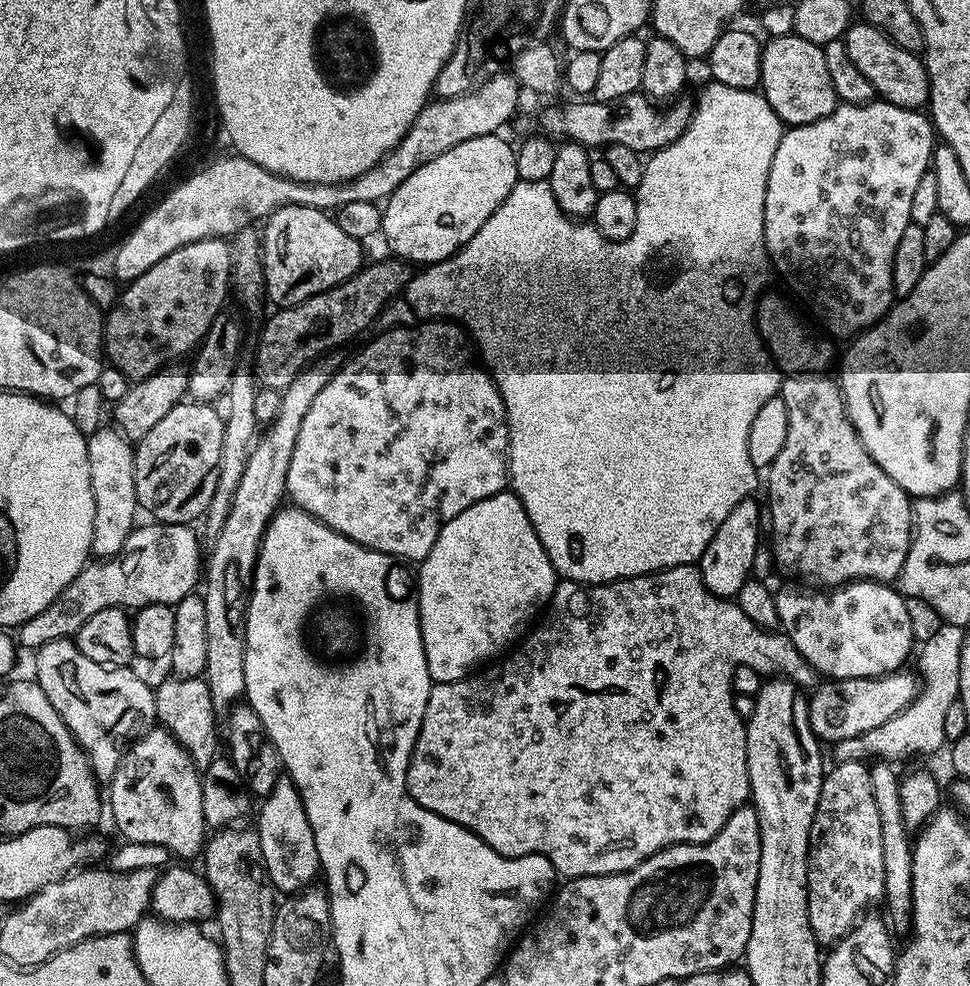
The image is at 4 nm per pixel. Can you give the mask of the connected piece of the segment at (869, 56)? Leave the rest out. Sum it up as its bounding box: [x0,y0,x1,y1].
[843,22,928,109]

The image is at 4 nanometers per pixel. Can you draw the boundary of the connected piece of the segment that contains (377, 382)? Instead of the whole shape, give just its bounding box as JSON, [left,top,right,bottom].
[286,318,509,562]

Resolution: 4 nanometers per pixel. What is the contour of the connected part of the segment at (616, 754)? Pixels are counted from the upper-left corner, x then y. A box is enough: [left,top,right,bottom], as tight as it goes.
[406,564,790,878]

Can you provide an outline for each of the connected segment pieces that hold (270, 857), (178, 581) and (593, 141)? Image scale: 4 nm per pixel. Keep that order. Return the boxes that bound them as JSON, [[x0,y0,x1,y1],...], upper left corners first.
[[254,778,320,894],[15,523,202,650],[540,91,694,154]]

